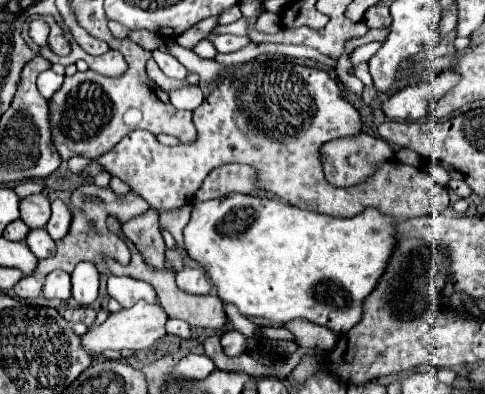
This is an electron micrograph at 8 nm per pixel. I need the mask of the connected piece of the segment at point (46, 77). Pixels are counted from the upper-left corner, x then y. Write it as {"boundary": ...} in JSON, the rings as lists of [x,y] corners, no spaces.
{"boundary":[[[45,70],[45,72],[41,72],[39,78],[37,78],[37,90],[39,90],[41,96],[47,98],[47,100],[61,88],[61,84],[63,84],[63,76],[55,74],[53,70]]]}

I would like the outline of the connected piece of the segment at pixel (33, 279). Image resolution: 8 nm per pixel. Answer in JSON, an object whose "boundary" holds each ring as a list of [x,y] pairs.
{"boundary":[[[23,276],[17,284],[15,284],[15,294],[19,298],[37,298],[43,290],[43,280],[37,278],[37,276]]]}

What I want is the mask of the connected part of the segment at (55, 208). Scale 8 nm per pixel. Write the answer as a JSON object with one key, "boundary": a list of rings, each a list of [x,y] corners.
{"boundary":[[[61,200],[51,202],[51,218],[49,218],[47,226],[45,226],[49,236],[53,240],[63,238],[67,234],[67,230],[69,230],[69,224],[71,224],[71,212],[69,212],[67,204],[61,202]]]}

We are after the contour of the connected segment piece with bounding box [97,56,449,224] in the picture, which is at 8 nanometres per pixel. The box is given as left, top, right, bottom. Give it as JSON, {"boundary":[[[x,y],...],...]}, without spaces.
{"boundary":[[[261,56],[247,64],[241,64],[227,72],[227,76],[219,82],[219,86],[203,100],[199,108],[193,110],[193,124],[197,130],[197,138],[191,144],[179,146],[163,146],[157,138],[147,130],[133,130],[127,134],[111,152],[99,156],[99,164],[105,166],[111,176],[121,178],[129,184],[131,192],[147,200],[149,208],[157,214],[173,212],[191,204],[195,192],[203,184],[205,176],[223,164],[249,164],[259,172],[259,186],[267,192],[277,194],[279,198],[291,202],[297,208],[327,214],[333,218],[353,218],[361,214],[365,208],[375,208],[385,216],[391,216],[397,224],[413,218],[413,216],[427,216],[427,214],[441,214],[449,206],[449,196],[443,186],[439,186],[427,170],[405,166],[399,160],[389,160],[379,166],[373,178],[359,186],[351,188],[335,188],[325,182],[321,162],[319,162],[319,146],[327,140],[341,138],[341,136],[355,136],[361,130],[359,112],[345,100],[345,92],[335,78],[331,78],[325,70],[307,68],[299,64],[279,62],[269,56]]]}

